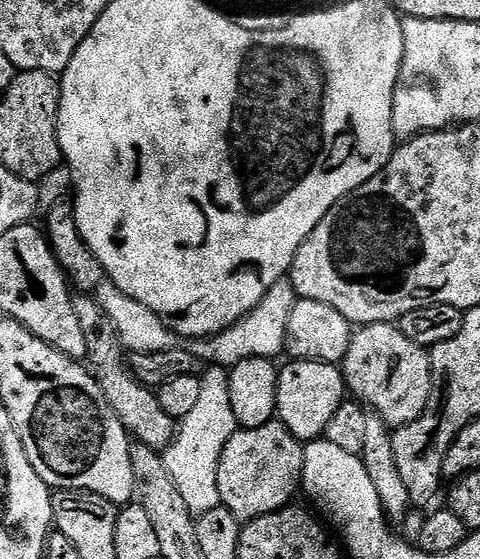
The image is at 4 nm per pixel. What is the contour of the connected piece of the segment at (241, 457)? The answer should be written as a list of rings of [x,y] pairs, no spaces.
[[[280,420],[254,429],[238,428],[219,459],[221,505],[242,523],[271,515],[271,511],[284,509],[296,498],[293,496],[302,488],[304,475],[305,445]]]

